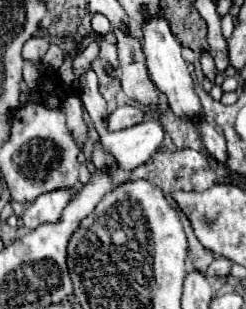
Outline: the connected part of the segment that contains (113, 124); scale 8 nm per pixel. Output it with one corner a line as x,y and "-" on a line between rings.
125,105
125,107
117,107
107,119
105,125
109,131
121,131
125,127
133,127
137,123
141,123
145,119
145,113
135,107
135,105

